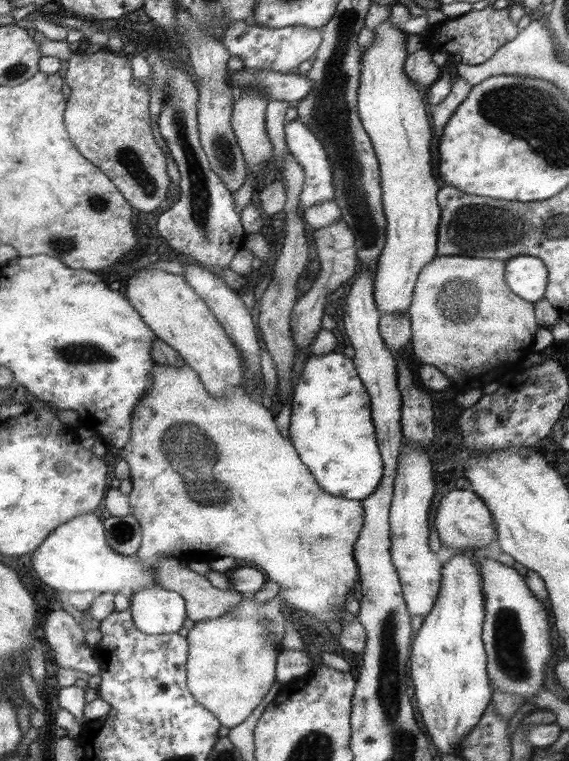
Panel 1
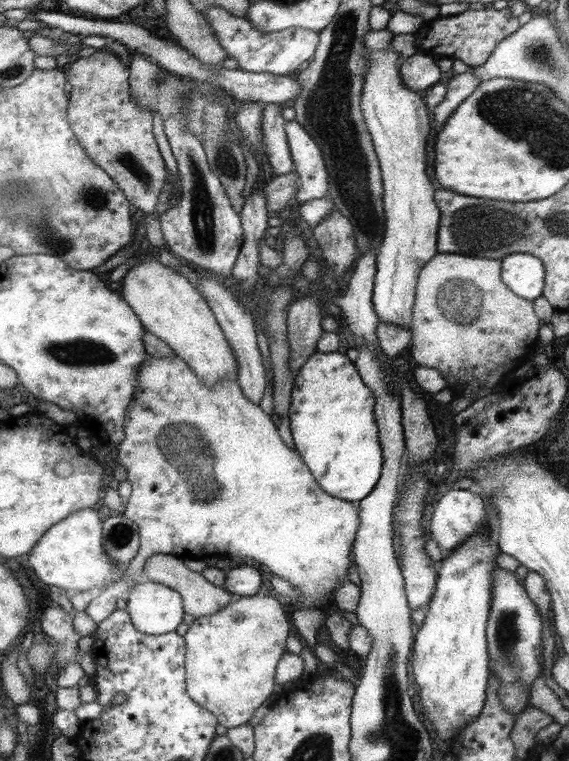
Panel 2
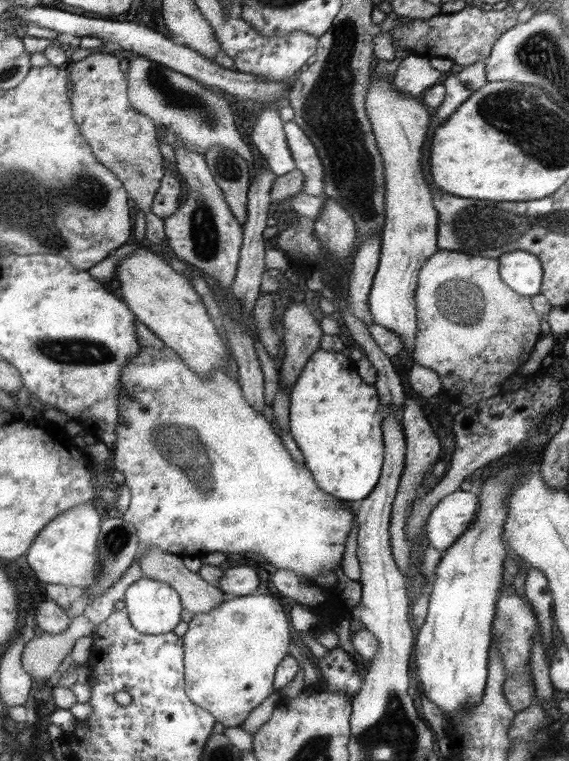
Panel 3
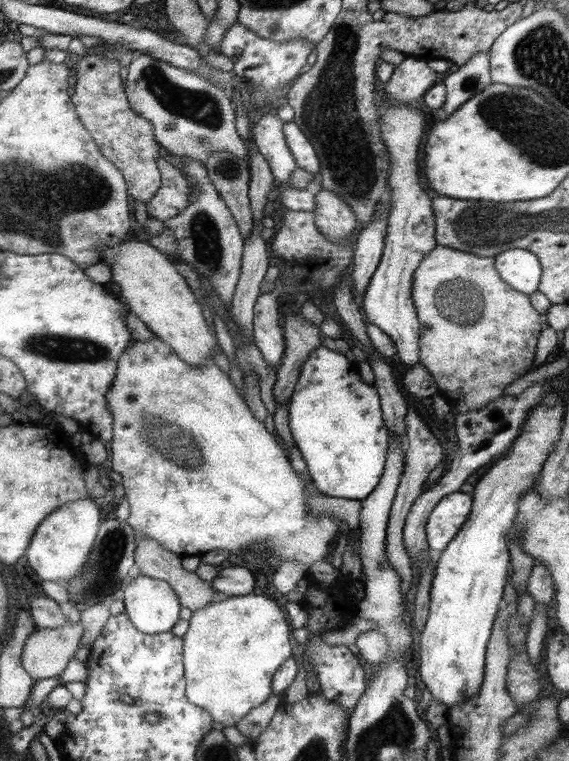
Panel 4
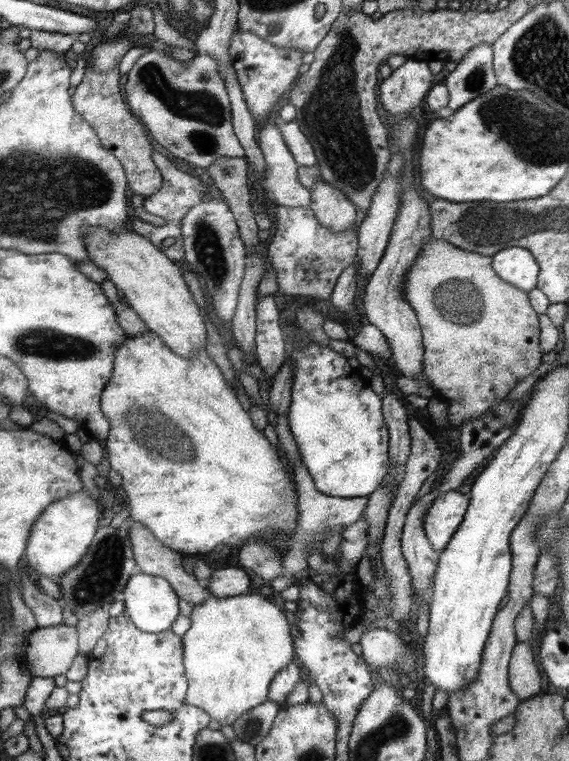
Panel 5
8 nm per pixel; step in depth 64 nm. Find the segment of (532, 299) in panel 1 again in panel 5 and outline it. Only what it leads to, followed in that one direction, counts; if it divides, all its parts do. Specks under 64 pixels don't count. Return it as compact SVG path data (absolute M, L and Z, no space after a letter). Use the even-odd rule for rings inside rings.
M509 247L492 256L492 269L516 289L528 293L536 287L538 266L533 255L523 247Z

